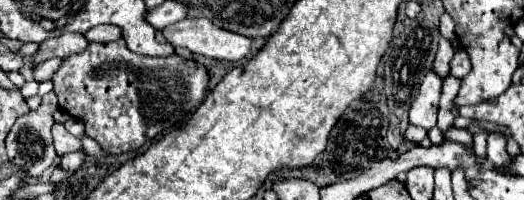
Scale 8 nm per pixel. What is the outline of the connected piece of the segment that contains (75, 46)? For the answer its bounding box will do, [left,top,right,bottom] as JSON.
[32,33,88,67]

